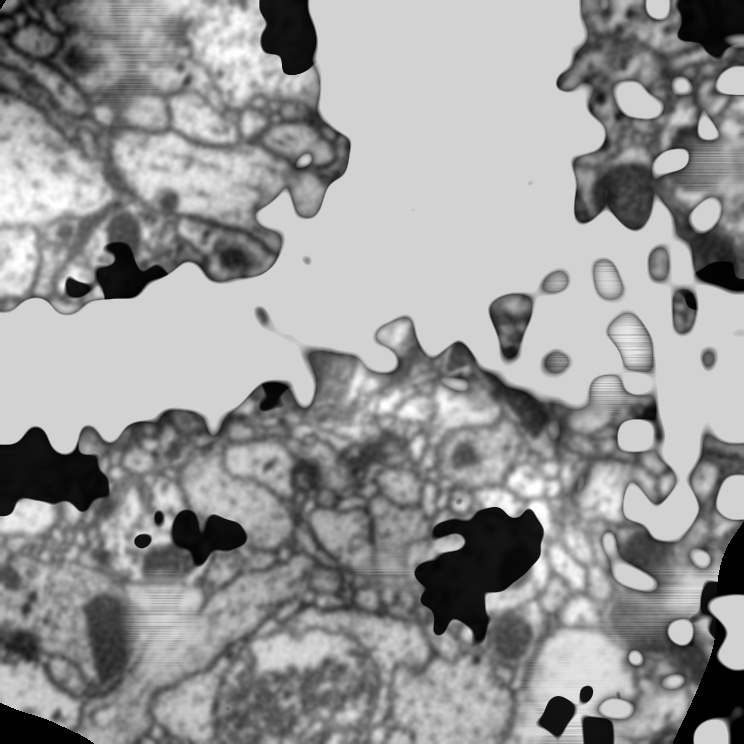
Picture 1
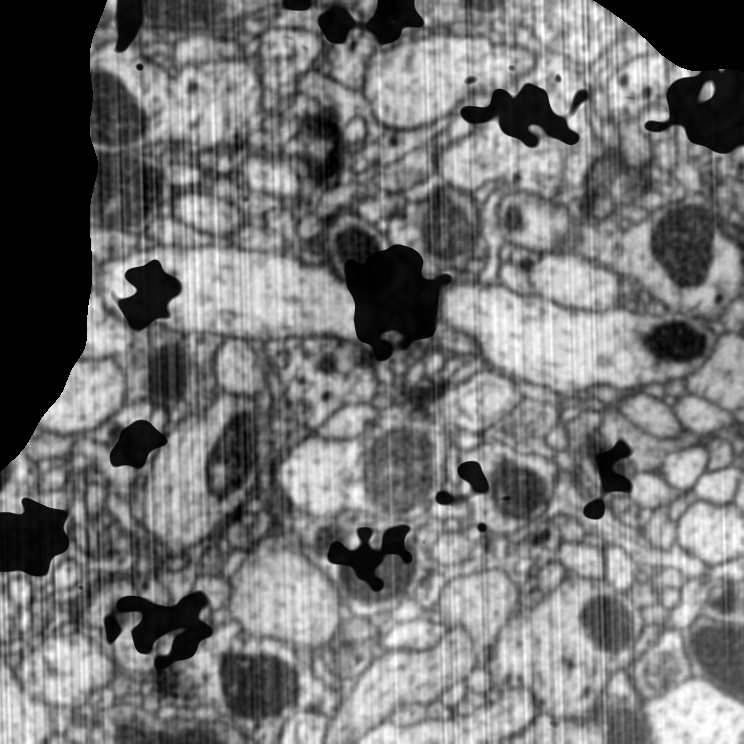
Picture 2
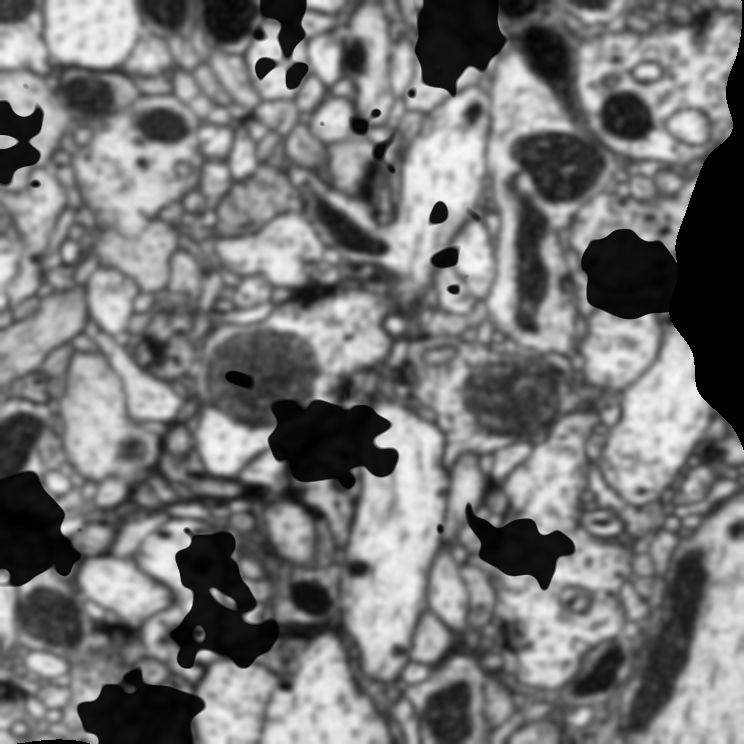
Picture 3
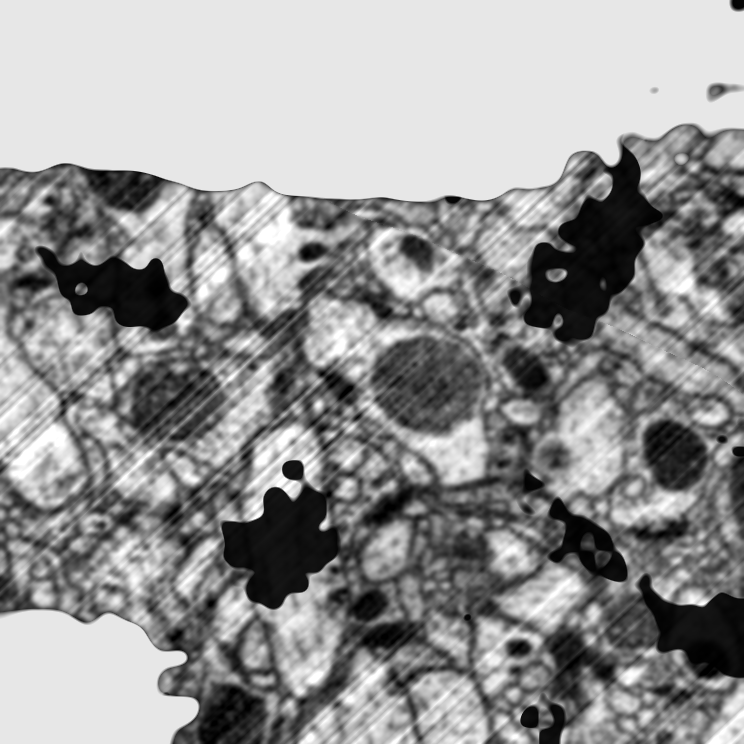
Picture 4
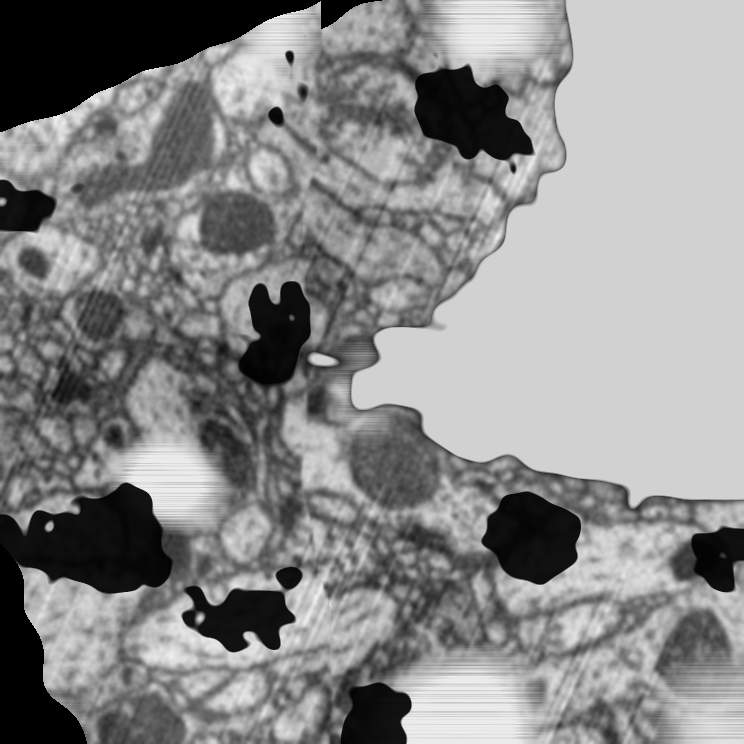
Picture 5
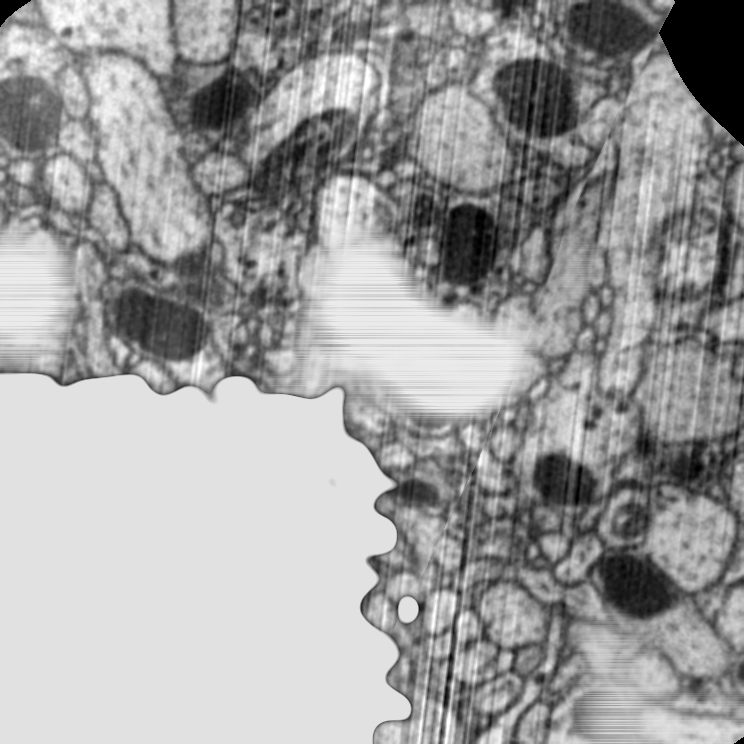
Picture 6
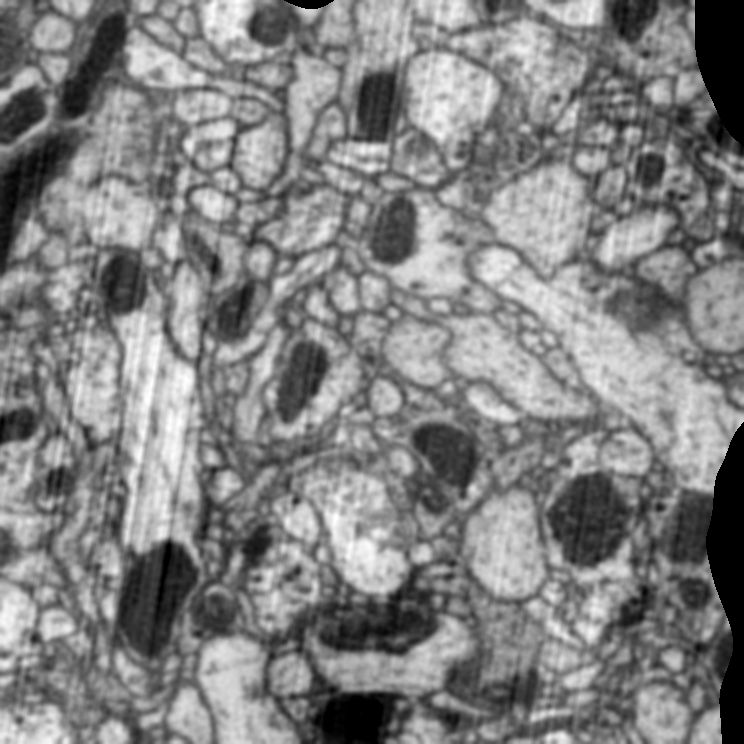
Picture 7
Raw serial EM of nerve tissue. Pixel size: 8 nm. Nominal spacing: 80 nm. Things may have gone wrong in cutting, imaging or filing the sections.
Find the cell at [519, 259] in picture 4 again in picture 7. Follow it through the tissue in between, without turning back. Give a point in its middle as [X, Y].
[413, 348]

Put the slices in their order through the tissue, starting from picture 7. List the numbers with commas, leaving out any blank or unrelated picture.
7, 6, 2, 5, 4, 3, 1

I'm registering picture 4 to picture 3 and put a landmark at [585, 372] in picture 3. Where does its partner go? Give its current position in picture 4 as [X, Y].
[102, 374]

